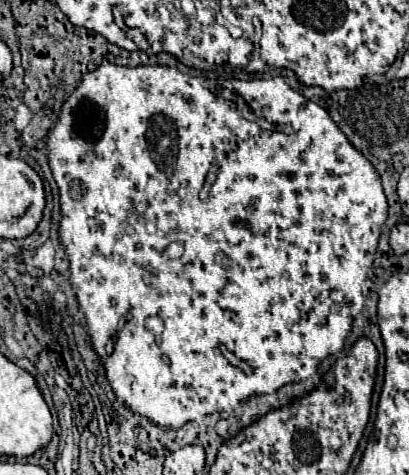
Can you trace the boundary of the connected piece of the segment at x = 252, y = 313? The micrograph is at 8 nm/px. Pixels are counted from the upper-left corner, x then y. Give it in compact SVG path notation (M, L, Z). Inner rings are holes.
M104 61L96 71L82 77L80 85L62 105L60 121L52 129L52 135L48 135L50 169L60 187L60 241L64 243L70 259L70 281L76 291L80 311L86 315L92 345L104 361L106 377L116 397L130 411L140 413L166 429L176 429L192 419L224 411L254 393L272 393L286 383L310 379L326 355L338 353L350 333L354 317L364 305L362 281L370 273L380 227L386 221L388 203L376 169L348 143L346 135L320 105L292 91L284 77L248 81L246 85L246 103L252 105L252 113L258 119L270 117L270 129L244 121L234 103L224 101L206 89L204 79L184 75L174 67L118 67ZM170 243L184 245L182 257L166 259L160 253L160 249Z

